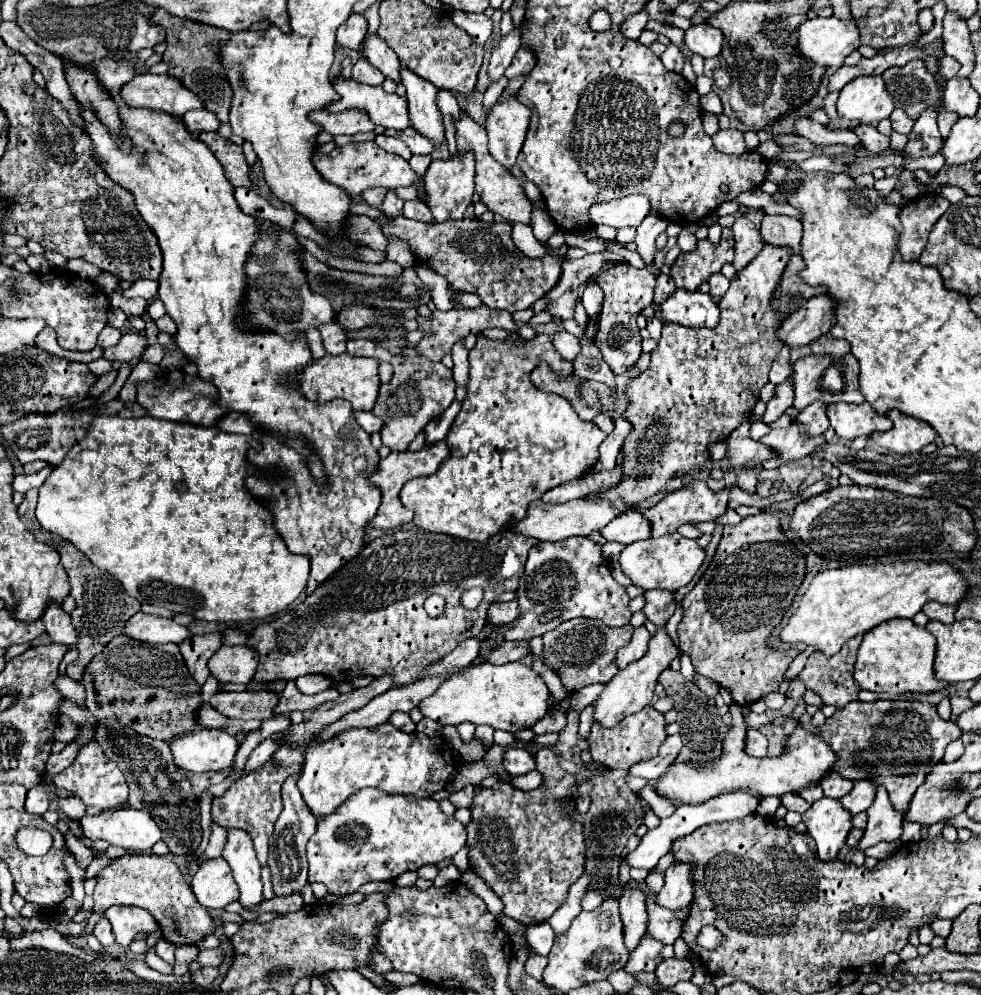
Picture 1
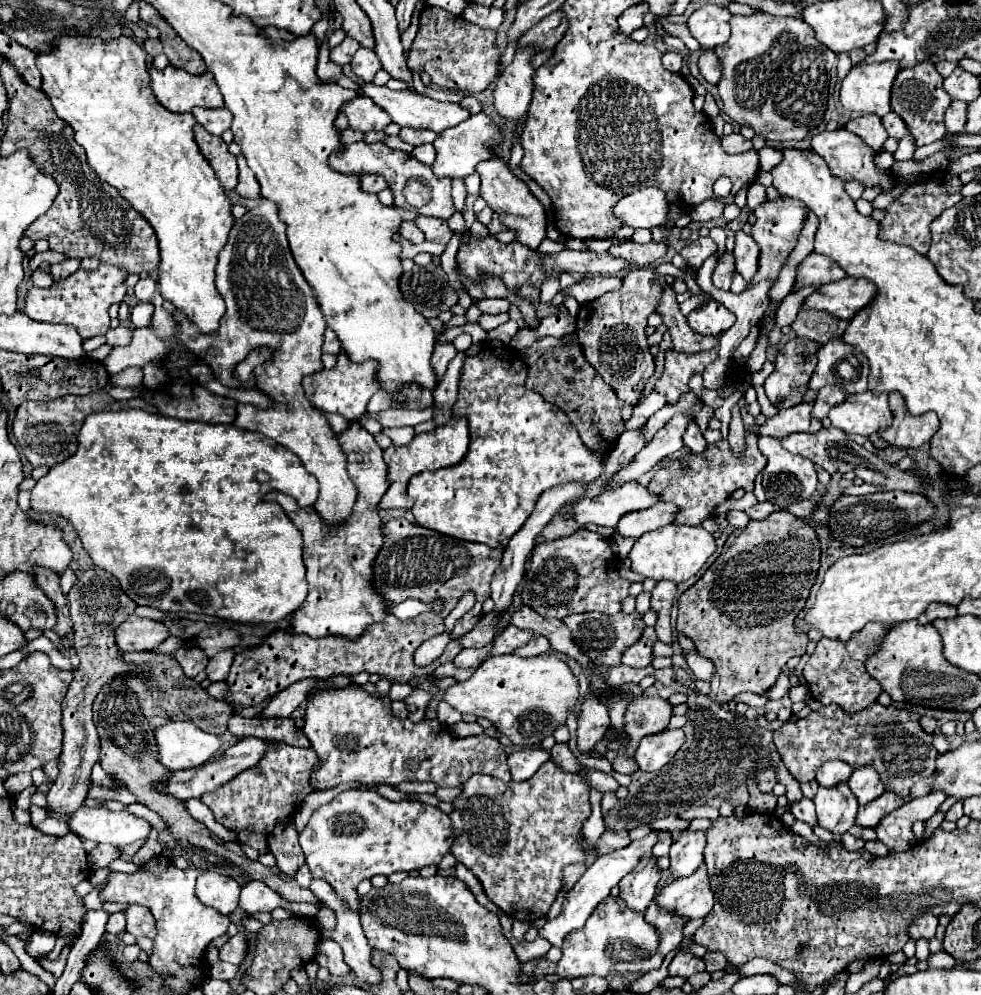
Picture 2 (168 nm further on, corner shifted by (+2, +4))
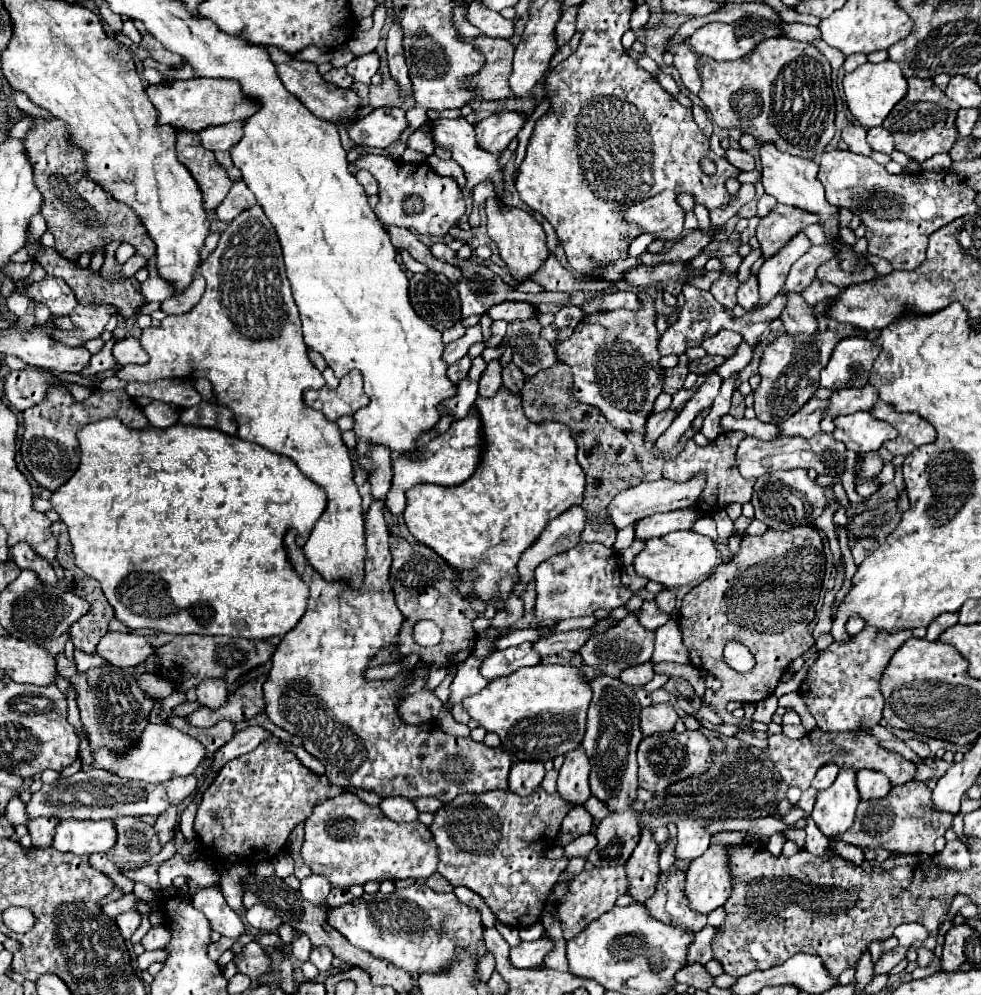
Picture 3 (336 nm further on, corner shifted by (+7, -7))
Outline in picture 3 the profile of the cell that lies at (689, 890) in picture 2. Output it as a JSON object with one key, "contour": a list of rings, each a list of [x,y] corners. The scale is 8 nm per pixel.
{"contour":[[[712,843],[700,859],[688,865],[686,897],[690,907],[708,915],[712,909],[726,903],[732,891],[732,875],[728,869],[728,849],[732,845]]]}

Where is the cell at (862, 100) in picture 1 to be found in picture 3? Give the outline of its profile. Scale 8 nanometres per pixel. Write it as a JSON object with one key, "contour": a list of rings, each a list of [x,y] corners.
{"contour":[[[884,61],[884,63],[864,63],[852,73],[846,73],[844,77],[844,95],[850,113],[864,125],[864,127],[878,127],[882,121],[888,117],[888,113],[894,109],[894,105],[906,95],[908,83],[894,61]]]}

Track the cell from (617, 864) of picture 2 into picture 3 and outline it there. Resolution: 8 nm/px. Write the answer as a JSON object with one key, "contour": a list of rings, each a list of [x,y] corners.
{"contour":[[[540,937],[538,941],[520,943],[518,947],[510,949],[510,963],[514,963],[514,967],[518,969],[538,967],[550,949],[552,949],[550,937]]]}

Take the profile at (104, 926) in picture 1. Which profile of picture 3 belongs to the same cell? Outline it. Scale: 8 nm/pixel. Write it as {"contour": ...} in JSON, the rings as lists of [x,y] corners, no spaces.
{"contour":[[[126,911],[116,917],[116,923],[118,923],[122,937],[128,941],[132,937],[132,933],[140,927],[140,915],[138,915],[138,911]]]}

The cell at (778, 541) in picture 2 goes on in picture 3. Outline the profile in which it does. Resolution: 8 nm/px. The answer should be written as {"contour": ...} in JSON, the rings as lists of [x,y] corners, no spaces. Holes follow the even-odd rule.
{"contour":[[[814,525],[794,527],[784,533],[768,529],[760,537],[750,537],[750,535],[744,537],[740,543],[738,555],[734,555],[730,563],[718,565],[706,581],[702,581],[684,597],[678,625],[684,635],[684,645],[690,651],[690,661],[694,667],[702,671],[710,671],[722,681],[722,687],[712,695],[712,701],[710,701],[712,709],[722,711],[730,701],[756,703],[770,697],[780,677],[790,667],[790,663],[814,645],[814,637],[808,631],[808,627],[794,627],[786,623],[786,617],[788,619],[814,619],[824,571],[826,571],[824,541],[822,541],[820,531]],[[728,641],[744,643],[752,651],[756,665],[750,673],[738,673],[726,665],[722,657],[722,649]]]}

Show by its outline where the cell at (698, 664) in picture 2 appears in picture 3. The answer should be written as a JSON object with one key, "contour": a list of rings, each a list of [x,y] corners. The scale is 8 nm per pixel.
{"contour":[[[664,589],[664,591],[660,591],[660,593],[656,595],[656,603],[658,603],[658,607],[660,607],[662,611],[670,613],[670,611],[676,607],[676,593],[674,593],[672,589]]]}

